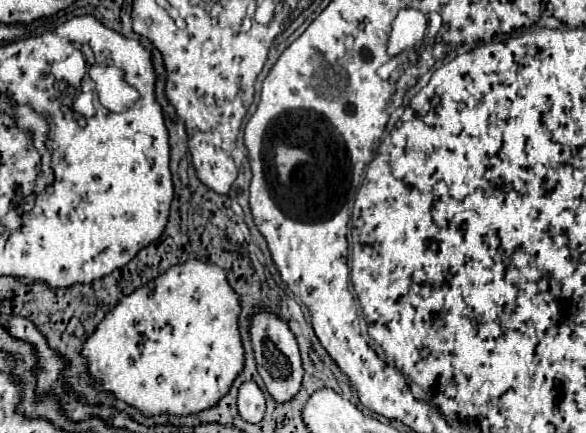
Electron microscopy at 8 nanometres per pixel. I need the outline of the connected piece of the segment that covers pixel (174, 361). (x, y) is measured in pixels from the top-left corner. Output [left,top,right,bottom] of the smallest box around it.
[83,259,243,415]

